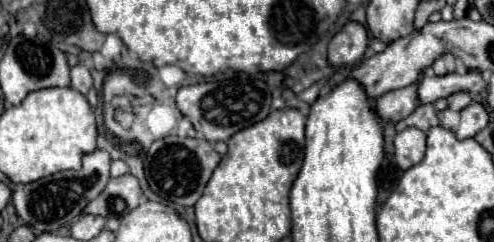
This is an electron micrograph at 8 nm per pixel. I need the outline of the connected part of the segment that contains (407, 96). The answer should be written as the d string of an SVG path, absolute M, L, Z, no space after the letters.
M416 84L394 90L384 94L376 104L374 104L374 114L382 120L382 122L392 122L398 124L400 120L404 120L406 116L410 116L414 112L414 108L418 106L418 96L416 96Z

